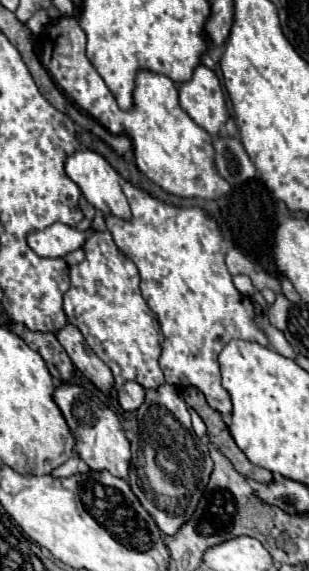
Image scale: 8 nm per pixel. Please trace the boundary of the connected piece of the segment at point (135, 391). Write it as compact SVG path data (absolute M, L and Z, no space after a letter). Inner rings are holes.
M125 382L125 386L117 394L117 400L119 400L119 406L123 410L135 412L145 400L145 390L137 382Z

